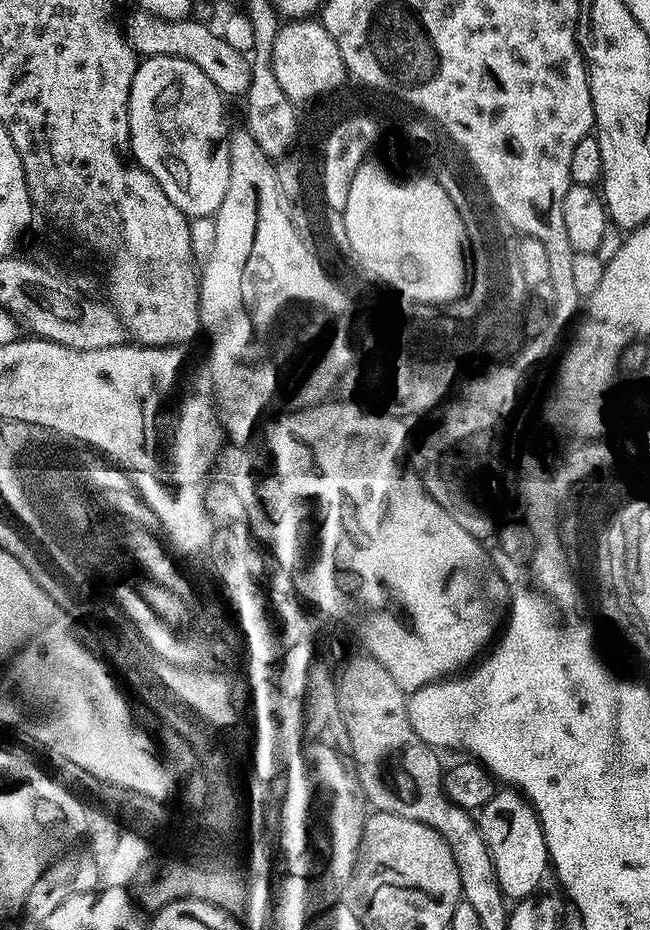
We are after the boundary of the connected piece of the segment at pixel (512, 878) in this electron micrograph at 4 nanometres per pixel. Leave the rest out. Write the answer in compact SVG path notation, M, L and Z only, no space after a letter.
M515 790L497 791L496 796L479 810L478 823L505 897L519 902L537 895L541 891L540 883L544 875L549 875L550 861L544 830L531 802Z

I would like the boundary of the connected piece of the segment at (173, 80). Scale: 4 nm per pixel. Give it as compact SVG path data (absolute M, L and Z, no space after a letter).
M149 56L134 74L128 99L128 140L132 143L132 155L136 163L156 179L158 186L162 186L166 198L189 218L217 212L222 206L222 198L226 198L226 186L230 186L230 154L227 143L221 142L230 132L229 125L224 125L223 102L214 82L189 60Z

